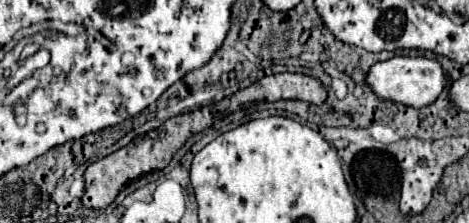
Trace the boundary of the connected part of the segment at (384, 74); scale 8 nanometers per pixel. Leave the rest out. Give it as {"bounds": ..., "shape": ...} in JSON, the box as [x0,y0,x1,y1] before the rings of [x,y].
{"bounds":[367,57,447,107],"shape":[[[393,57],[381,63],[375,63],[369,73],[367,73],[367,83],[373,87],[373,91],[387,101],[397,101],[409,107],[425,107],[431,105],[441,91],[447,85],[447,75],[437,59],[427,59],[427,57]]]}

